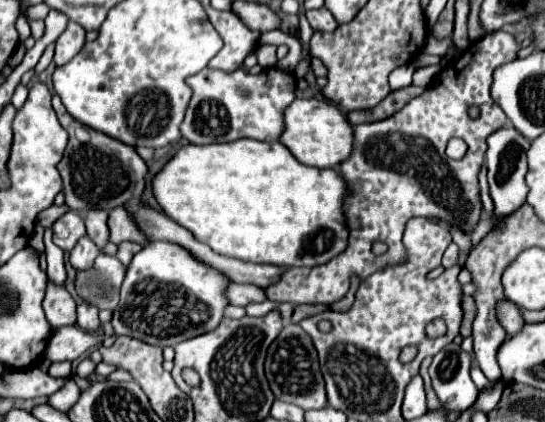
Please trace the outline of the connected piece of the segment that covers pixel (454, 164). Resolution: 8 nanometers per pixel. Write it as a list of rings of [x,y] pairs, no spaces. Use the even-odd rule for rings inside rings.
[[[503,31],[489,33],[487,37],[469,45],[459,57],[455,57],[457,61],[451,61],[435,79],[435,83],[431,83],[423,95],[415,97],[401,111],[383,121],[353,125],[355,147],[351,157],[339,163],[339,173],[349,189],[347,197],[343,199],[343,213],[349,227],[349,245],[343,253],[339,253],[339,257],[333,257],[323,265],[311,269],[285,269],[281,273],[281,269],[275,265],[243,263],[239,259],[217,255],[165,213],[147,207],[141,201],[129,201],[129,205],[123,207],[133,215],[133,221],[145,233],[147,241],[177,243],[205,265],[219,269],[219,273],[223,273],[231,283],[251,283],[257,287],[269,285],[265,287],[269,301],[331,305],[345,297],[349,279],[353,275],[365,279],[377,269],[401,263],[405,259],[401,237],[405,223],[411,217],[439,217],[449,225],[459,229],[463,227],[467,233],[471,233],[479,223],[483,205],[479,199],[477,173],[485,157],[485,139],[507,123],[505,113],[499,109],[499,105],[495,105],[495,101],[491,101],[489,85],[493,81],[493,71],[499,65],[513,61],[517,51],[519,45],[513,35]],[[471,105],[481,109],[479,119],[469,119],[467,109]],[[451,137],[461,137],[469,145],[467,155],[459,161],[453,161],[445,155],[445,147]],[[375,241],[389,245],[387,255],[375,257],[371,253],[371,245]]]

